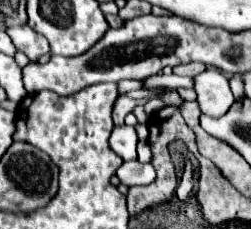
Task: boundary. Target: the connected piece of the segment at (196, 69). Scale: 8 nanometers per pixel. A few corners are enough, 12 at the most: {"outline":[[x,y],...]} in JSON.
{"outline":[[188,63],[174,67],[176,75],[200,75],[204,63]]}

